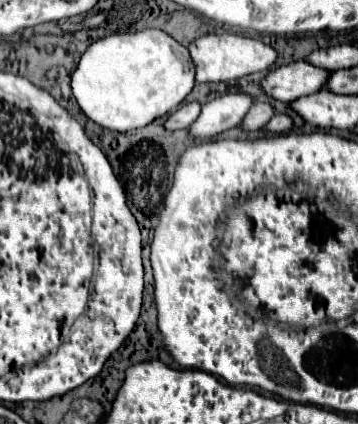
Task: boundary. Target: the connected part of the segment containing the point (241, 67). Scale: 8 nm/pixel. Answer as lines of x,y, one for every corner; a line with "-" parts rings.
211,33
211,35
203,35
199,39
195,39
189,45
191,57
195,61
197,67
197,83
207,83
207,81
235,81
239,77
251,75
251,73
259,73
265,71
269,67
275,65
277,61
277,51
271,45
265,45
259,39
253,37
243,37
243,35
235,35
235,33

